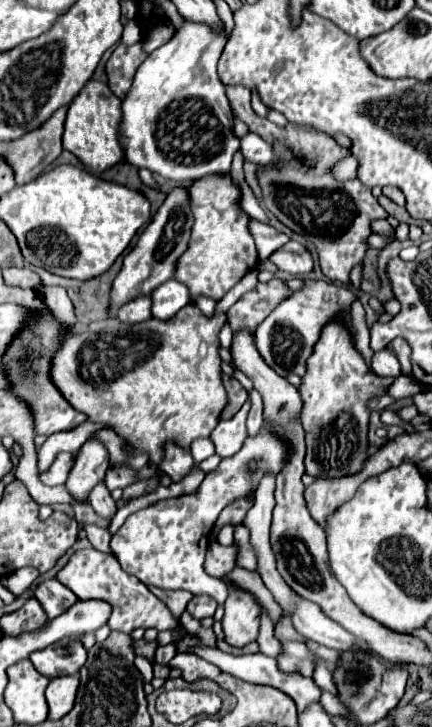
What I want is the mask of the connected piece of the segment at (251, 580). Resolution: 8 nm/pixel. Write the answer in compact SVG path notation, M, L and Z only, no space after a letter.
M236 567L223 578L230 580L234 584L248 591L251 591L258 598L260 603L264 605L274 624L281 619L280 615L282 613L282 609L264 585L259 573Z

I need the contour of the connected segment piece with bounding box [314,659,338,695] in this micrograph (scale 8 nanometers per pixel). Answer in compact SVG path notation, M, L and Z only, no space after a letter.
M318 659L318 667L316 667L316 673L314 673L314 681L316 685L320 685L320 689L324 691L330 691L332 695L338 695L338 689L332 681L332 673L328 671L328 665L324 659Z

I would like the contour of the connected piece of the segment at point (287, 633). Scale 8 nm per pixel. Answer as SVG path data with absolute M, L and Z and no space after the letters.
M287 616L282 619L282 623L280 623L280 627L278 627L278 633L276 633L276 635L286 637L286 639L290 637L290 639L296 639L296 641L306 641L302 635L298 635L298 631L294 631L294 625L292 625L290 617Z

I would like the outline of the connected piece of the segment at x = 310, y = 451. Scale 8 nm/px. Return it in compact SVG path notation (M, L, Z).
M330 323L308 359L308 371L298 387L302 395L302 425L306 431L306 473L316 479L340 479L356 475L368 455L368 403L380 397L394 383L394 377L376 377L354 349L350 333L342 323Z

